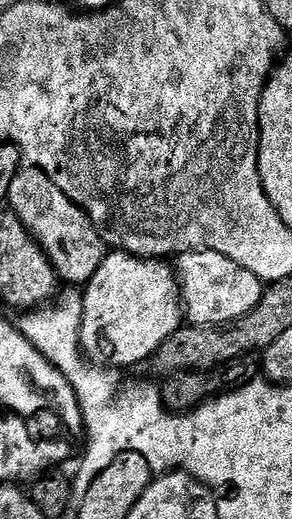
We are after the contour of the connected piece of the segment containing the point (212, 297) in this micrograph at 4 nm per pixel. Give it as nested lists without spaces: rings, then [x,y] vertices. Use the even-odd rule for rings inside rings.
[[[204,246],[199,250],[188,250],[180,260],[182,294],[186,299],[186,312],[194,324],[225,324],[228,320],[242,318],[264,296],[266,284],[251,267],[232,259],[227,251]]]

